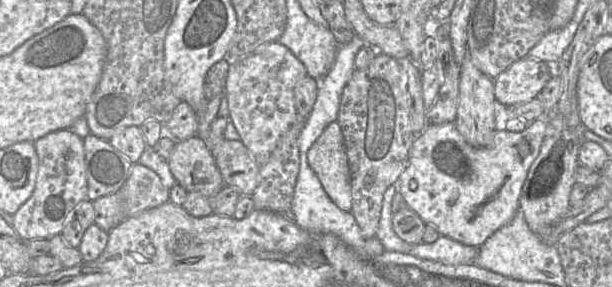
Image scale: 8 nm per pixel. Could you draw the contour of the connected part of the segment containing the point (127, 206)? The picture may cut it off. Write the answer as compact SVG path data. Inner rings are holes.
M138 162L132 163L126 182L116 192L92 201L95 224L109 232L125 219L169 202L169 191L170 189L162 184L159 176L153 170Z

